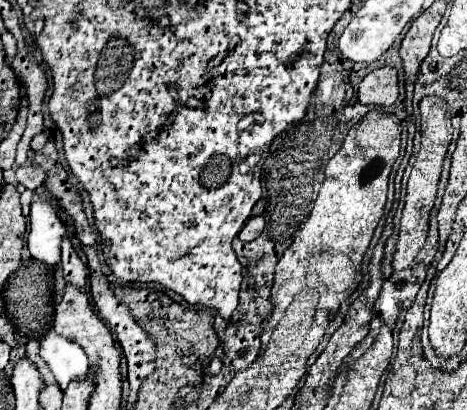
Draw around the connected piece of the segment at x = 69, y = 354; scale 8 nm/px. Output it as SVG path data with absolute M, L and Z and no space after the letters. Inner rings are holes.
M53 326L45 330L41 338L41 358L49 364L49 370L57 378L61 390L65 390L71 380L85 376L89 368L89 358L85 350L73 340L57 334Z

